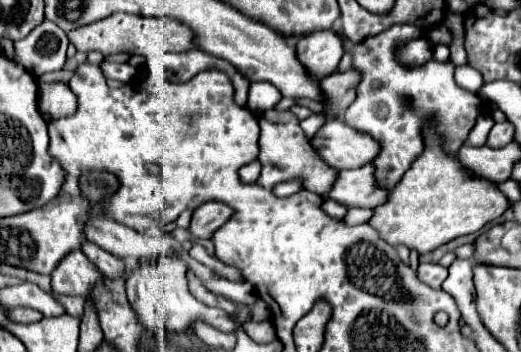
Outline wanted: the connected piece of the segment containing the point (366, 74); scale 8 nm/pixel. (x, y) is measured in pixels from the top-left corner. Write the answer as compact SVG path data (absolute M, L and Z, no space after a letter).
M393 24L381 34L367 38L359 44L349 44L345 40L345 50L353 52L353 68L359 68L363 80L359 82L359 96L345 112L345 122L375 136L383 144L383 152L375 158L375 176L393 188L401 176L407 172L409 164L423 152L423 122L433 118L439 122L439 134L443 138L443 148L447 152L457 152L475 126L475 120L481 112L481 98L473 92L457 86L453 72L455 64L427 60L421 66L403 66L397 62L397 48L409 40L421 38L423 30L411 24Z

